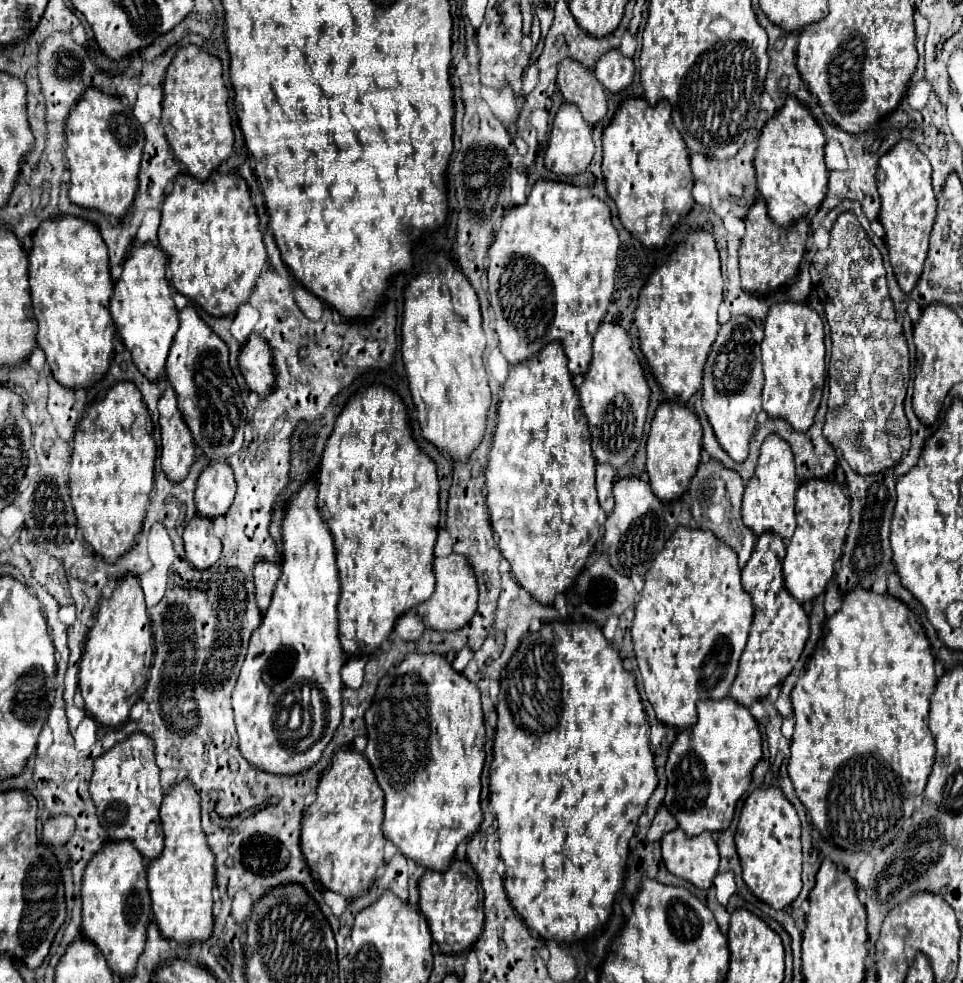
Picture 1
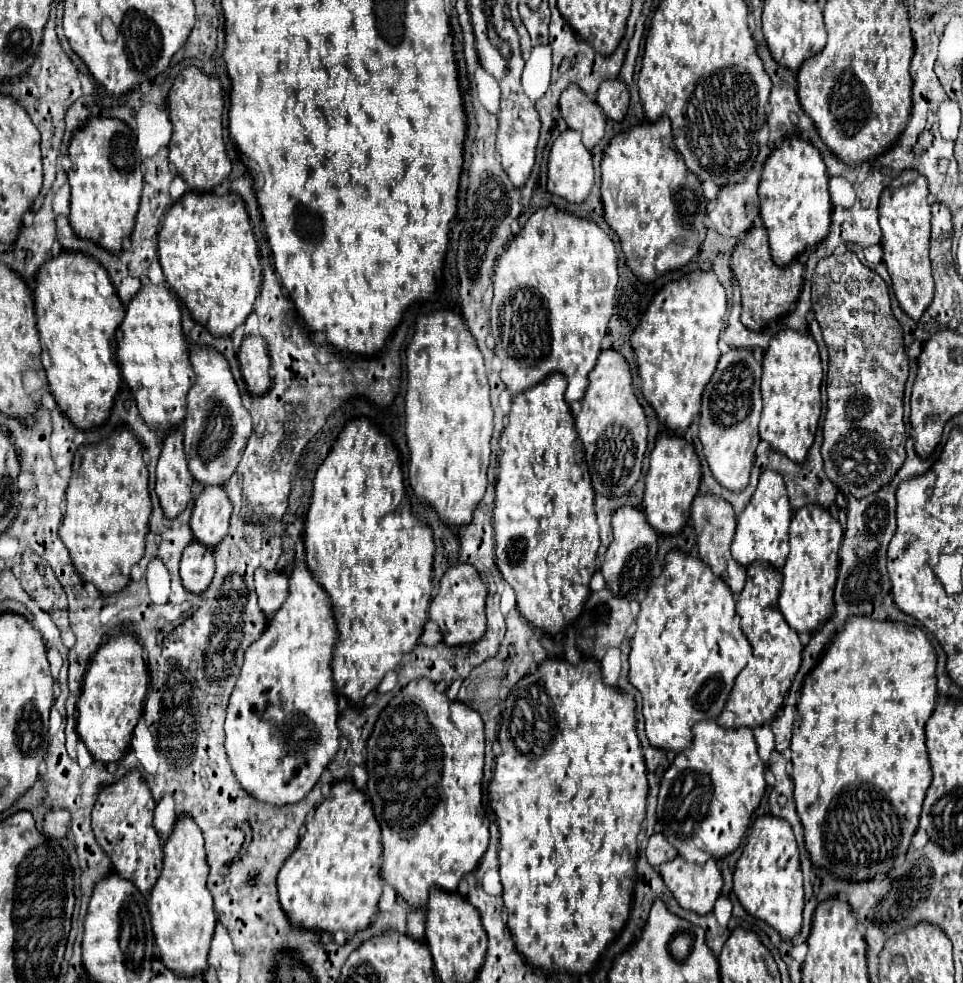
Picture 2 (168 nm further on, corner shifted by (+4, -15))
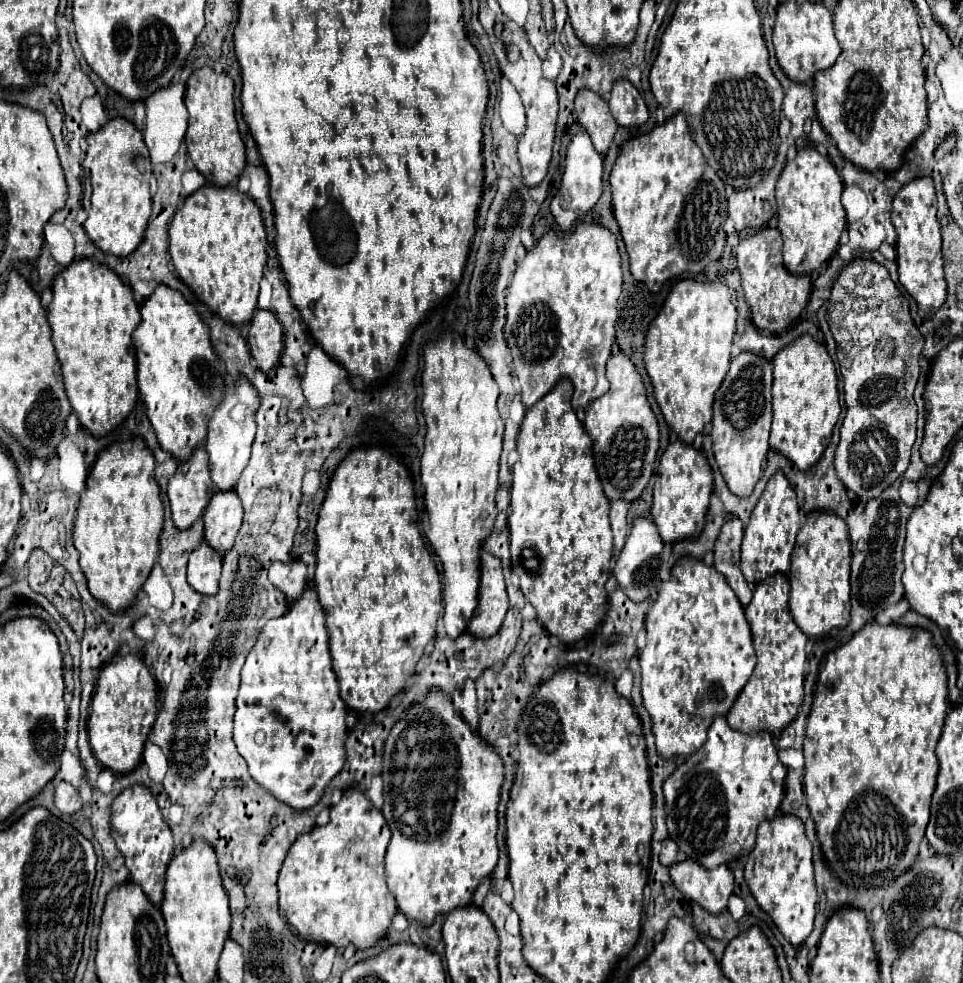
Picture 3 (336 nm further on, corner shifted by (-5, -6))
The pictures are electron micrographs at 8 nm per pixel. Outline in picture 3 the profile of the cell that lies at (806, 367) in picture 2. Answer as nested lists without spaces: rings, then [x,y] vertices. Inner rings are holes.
[[[802,334],[774,356],[772,370],[774,388],[770,448],[790,458],[800,470],[808,470],[808,466],[814,466],[826,450],[832,428],[840,416],[834,362],[822,342],[816,342],[810,334]]]

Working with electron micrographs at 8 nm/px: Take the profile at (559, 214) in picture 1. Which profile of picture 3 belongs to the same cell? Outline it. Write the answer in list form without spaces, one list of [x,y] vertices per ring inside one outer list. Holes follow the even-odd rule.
[[[580,222],[570,236],[558,236],[548,230],[526,258],[518,264],[514,280],[506,290],[506,342],[512,348],[512,370],[520,384],[522,402],[532,406],[538,402],[556,380],[568,378],[574,386],[572,406],[586,408],[604,390],[608,390],[606,380],[606,360],[610,358],[610,348],[614,344],[614,324],[618,320],[618,298],[622,294],[622,266],[616,236],[602,224]]]

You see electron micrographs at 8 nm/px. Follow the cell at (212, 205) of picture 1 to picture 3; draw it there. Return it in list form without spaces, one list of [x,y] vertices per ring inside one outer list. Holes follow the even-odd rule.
[[[202,186],[190,194],[174,214],[168,236],[168,252],[176,274],[198,298],[226,322],[242,324],[252,320],[258,286],[268,260],[266,230],[256,202],[234,186]]]

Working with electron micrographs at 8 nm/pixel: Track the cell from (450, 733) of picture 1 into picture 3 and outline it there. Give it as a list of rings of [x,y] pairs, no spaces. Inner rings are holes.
[[[430,688],[428,694],[420,700],[410,704],[404,710],[404,716],[394,724],[386,744],[384,744],[384,760],[382,760],[382,778],[384,778],[384,808],[382,814],[392,830],[392,840],[384,858],[386,864],[386,876],[388,876],[388,888],[396,896],[398,910],[406,914],[408,920],[416,920],[424,926],[430,926],[436,918],[436,914],[450,914],[452,910],[460,906],[468,906],[472,902],[472,892],[480,884],[484,876],[490,876],[496,862],[498,862],[498,846],[496,846],[496,832],[498,832],[498,822],[496,822],[496,812],[498,812],[498,802],[500,802],[500,788],[504,782],[504,766],[492,744],[488,744],[480,734],[474,734],[470,724],[454,710],[452,700],[446,692],[438,688]]]

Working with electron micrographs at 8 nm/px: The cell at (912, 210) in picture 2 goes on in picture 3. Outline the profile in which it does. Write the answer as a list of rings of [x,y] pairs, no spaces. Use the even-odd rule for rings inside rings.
[[[930,176],[904,184],[892,202],[892,224],[896,228],[896,262],[900,284],[916,300],[922,318],[930,318],[946,300],[946,280],[942,272],[940,226],[936,220],[936,194]]]

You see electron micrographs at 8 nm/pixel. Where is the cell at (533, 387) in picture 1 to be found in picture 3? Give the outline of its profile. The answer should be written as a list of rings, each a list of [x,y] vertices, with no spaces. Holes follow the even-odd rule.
[[[562,378],[542,400],[526,410],[518,434],[518,460],[512,466],[512,514],[508,516],[512,570],[520,578],[524,596],[536,608],[538,620],[564,644],[582,640],[600,624],[606,606],[604,582],[608,580],[610,558],[614,552],[608,498],[602,490],[602,482],[594,466],[592,442],[578,422],[576,412],[572,410],[572,392],[574,388],[568,378]]]

